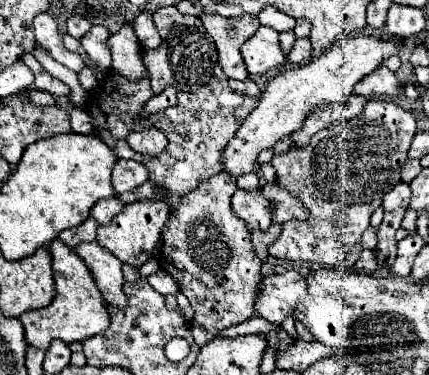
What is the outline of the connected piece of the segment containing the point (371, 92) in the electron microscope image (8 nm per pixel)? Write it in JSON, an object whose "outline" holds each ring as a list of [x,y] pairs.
{"outline":[[[377,68],[365,80],[355,84],[353,92],[363,98],[393,98],[403,92],[403,84],[399,82],[397,74],[387,68]]]}

